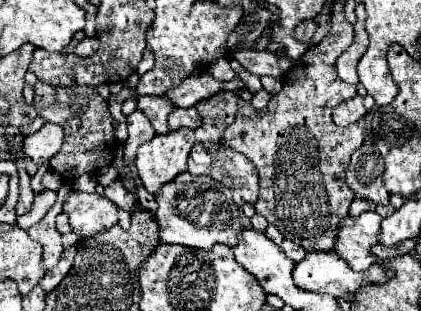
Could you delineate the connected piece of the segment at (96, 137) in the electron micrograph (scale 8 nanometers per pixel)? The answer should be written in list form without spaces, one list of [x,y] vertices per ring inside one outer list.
[[[37,82],[35,84],[35,102],[33,102],[37,114],[41,118],[45,118],[47,122],[55,122],[59,126],[63,126],[65,130],[65,140],[61,146],[61,154],[57,154],[55,158],[51,158],[51,168],[55,172],[59,172],[63,176],[63,180],[73,182],[77,176],[81,174],[91,174],[97,172],[101,166],[111,164],[113,160],[113,148],[111,144],[115,142],[115,122],[107,110],[107,100],[103,100],[97,92],[97,88],[89,88],[89,86],[73,86],[73,88],[53,88],[49,84]]]

